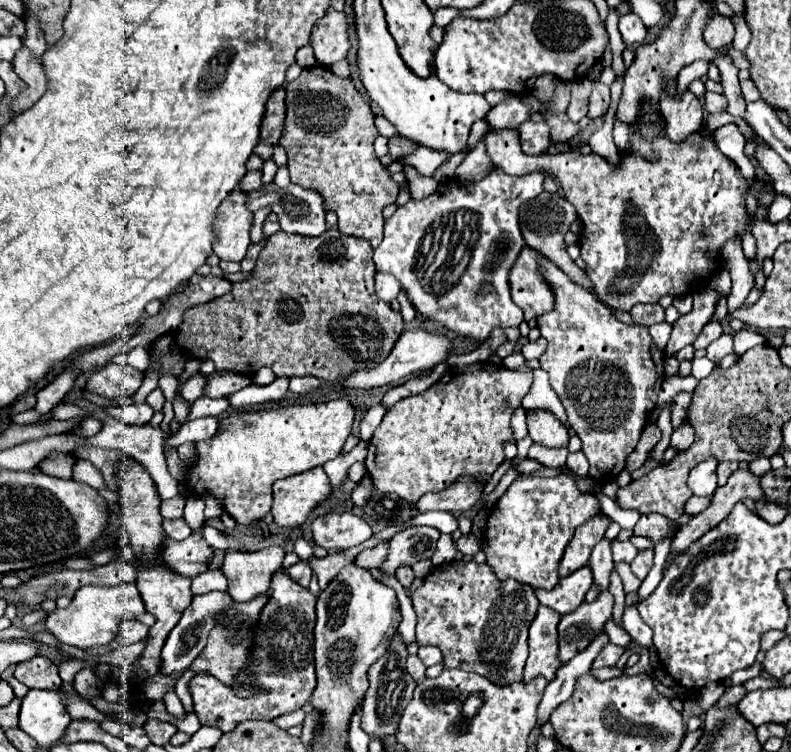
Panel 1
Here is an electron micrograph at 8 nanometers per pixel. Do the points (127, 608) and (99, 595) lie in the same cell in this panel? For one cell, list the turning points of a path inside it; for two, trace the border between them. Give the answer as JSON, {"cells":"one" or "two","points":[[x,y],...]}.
{"cells":"one","points":[[114,607]]}

